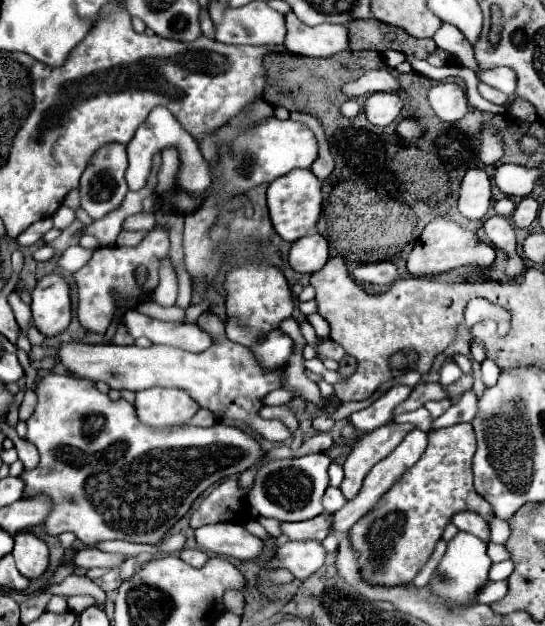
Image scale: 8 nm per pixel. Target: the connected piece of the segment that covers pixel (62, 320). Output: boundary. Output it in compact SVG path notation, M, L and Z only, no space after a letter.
M48 274L38 280L32 294L34 326L48 338L62 334L72 318L70 288L60 274Z

